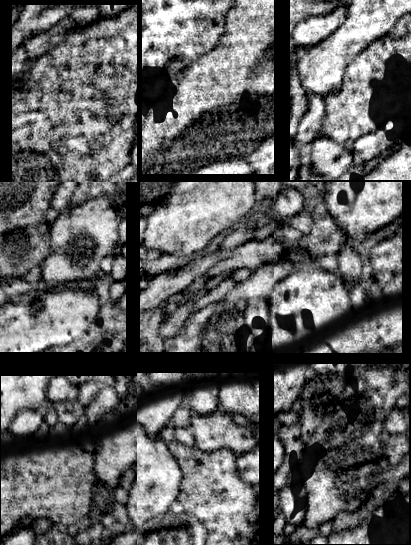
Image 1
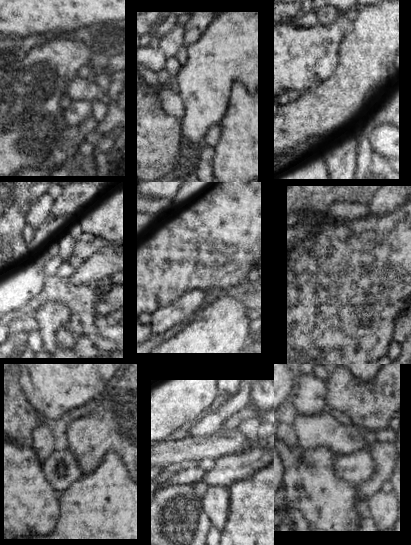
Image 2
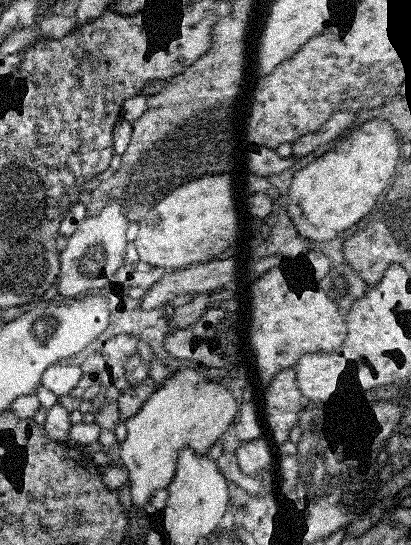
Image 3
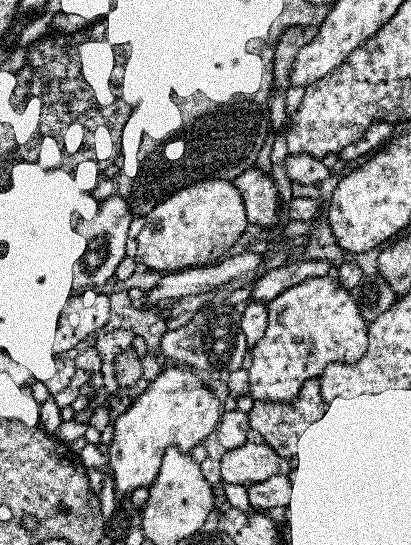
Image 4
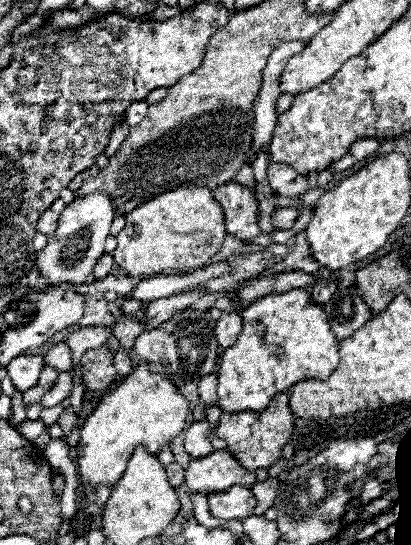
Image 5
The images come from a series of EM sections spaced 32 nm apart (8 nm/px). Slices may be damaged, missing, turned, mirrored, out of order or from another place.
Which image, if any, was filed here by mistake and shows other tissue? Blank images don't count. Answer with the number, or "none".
none

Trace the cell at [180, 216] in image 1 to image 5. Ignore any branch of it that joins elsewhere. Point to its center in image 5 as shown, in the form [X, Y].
[180, 230]

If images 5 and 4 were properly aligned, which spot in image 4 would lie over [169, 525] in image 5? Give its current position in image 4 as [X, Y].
[208, 520]

